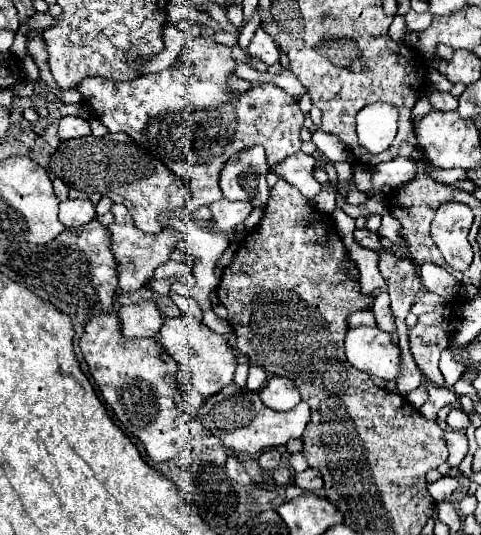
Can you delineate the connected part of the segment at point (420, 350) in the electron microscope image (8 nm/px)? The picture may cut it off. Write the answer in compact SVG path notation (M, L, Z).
M417 323L409 329L409 349L421 373L437 387L443 387L443 375L439 371L439 355L447 347L449 335L441 327L425 327Z

